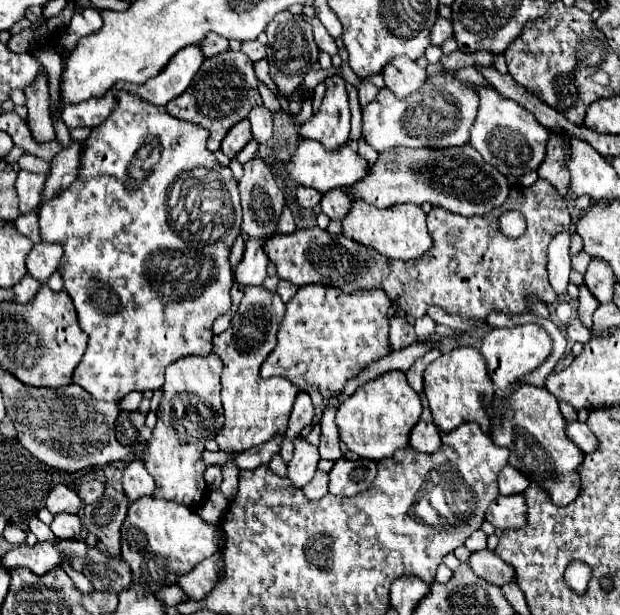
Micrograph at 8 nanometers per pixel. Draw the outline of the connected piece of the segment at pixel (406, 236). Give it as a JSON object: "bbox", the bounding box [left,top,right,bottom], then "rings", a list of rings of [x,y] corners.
{"bbox":[342,200,432,260],"rings":[[[354,200],[352,212],[348,212],[348,216],[342,220],[342,232],[354,242],[364,244],[366,248],[372,248],[378,254],[394,260],[416,260],[432,248],[430,232],[426,228],[426,214],[416,204],[398,204],[380,210],[362,200]]]}

